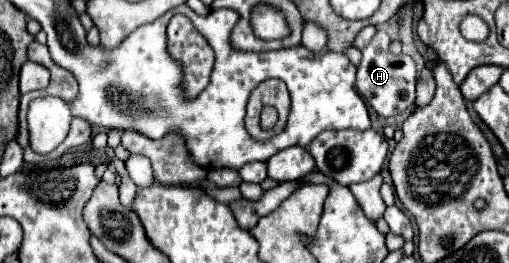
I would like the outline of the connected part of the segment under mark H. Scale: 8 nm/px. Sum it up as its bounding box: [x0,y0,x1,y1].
[357,30,415,116]

